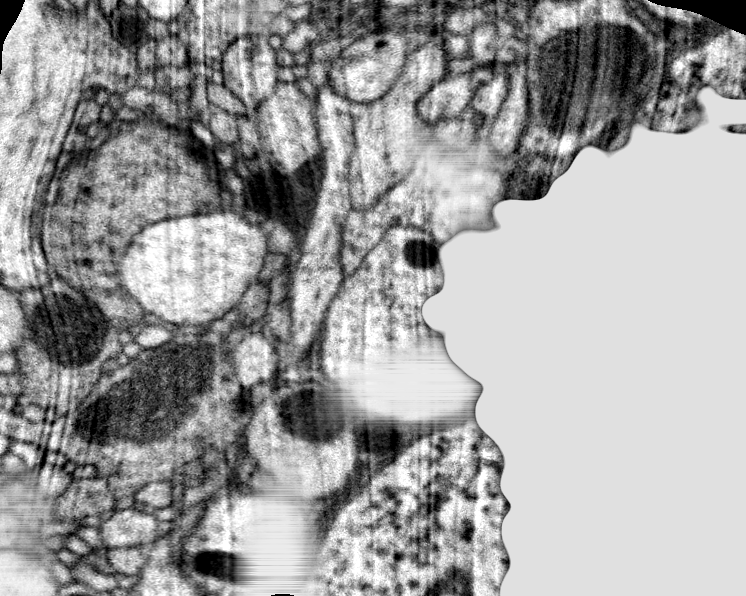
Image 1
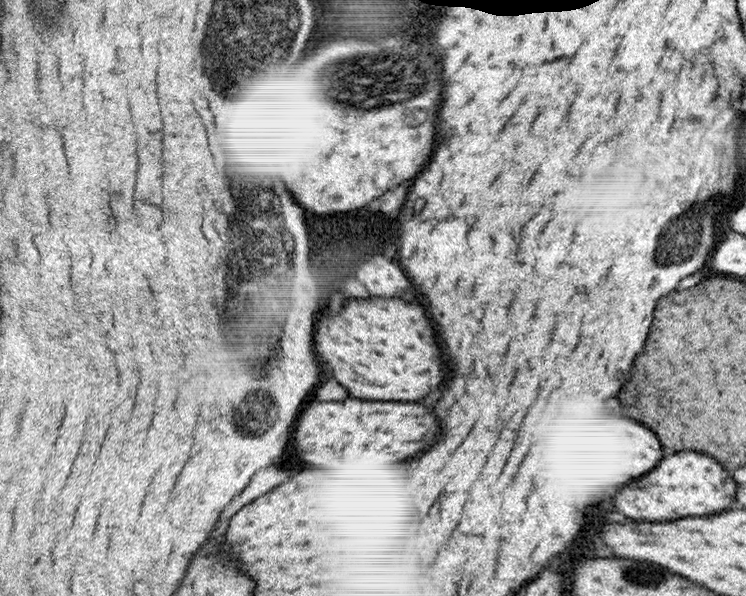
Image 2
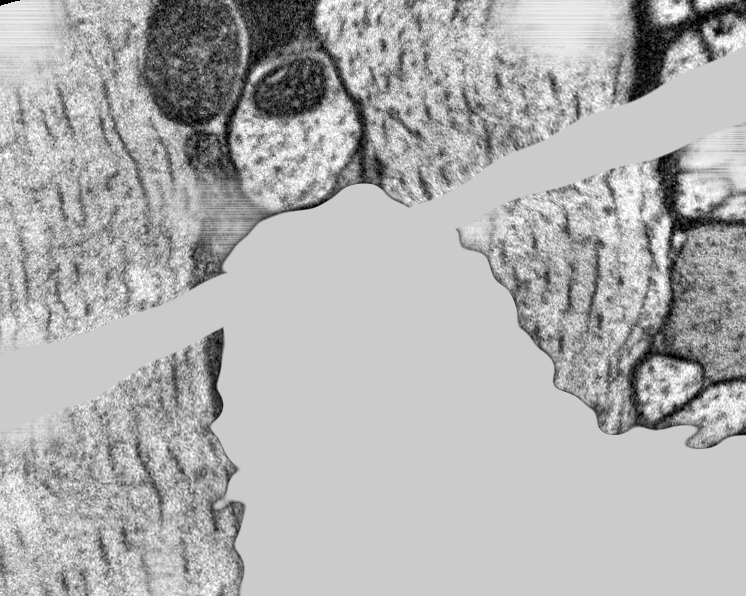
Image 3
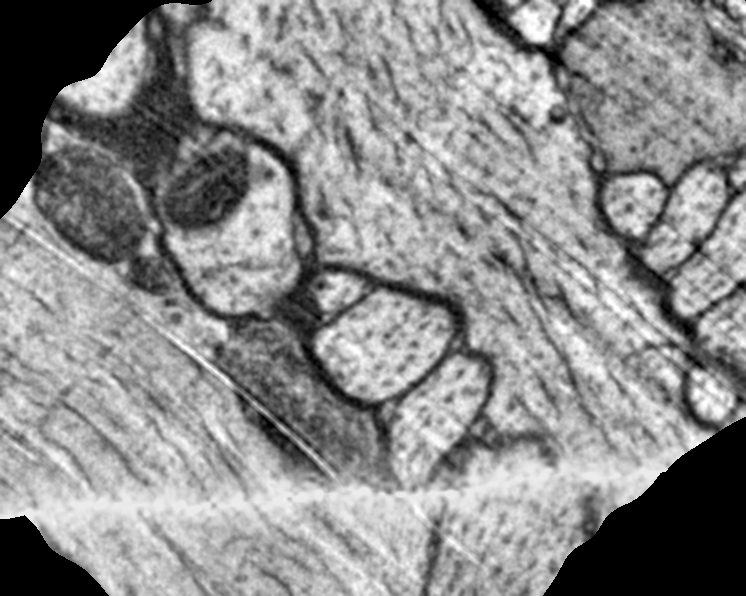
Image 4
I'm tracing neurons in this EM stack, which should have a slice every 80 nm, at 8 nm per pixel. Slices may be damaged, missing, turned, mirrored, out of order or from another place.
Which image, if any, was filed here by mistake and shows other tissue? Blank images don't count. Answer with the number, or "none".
1

